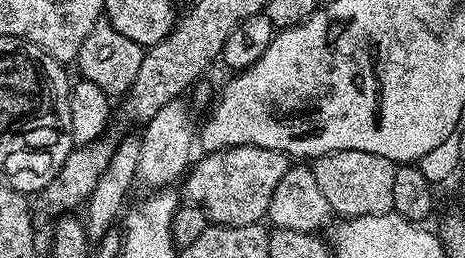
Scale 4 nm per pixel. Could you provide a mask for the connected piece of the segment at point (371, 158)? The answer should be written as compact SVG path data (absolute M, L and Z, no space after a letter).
M337 150L313 159L312 169L324 200L339 219L349 220L393 211L393 176L395 163L384 156L363 150Z

